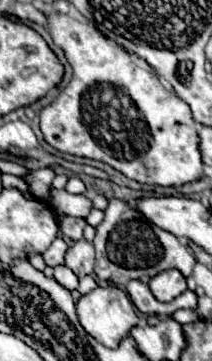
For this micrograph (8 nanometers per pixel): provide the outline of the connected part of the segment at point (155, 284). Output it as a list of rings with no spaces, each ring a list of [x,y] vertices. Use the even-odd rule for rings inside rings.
[[[167,269],[163,273],[157,273],[149,281],[149,287],[159,301],[173,301],[177,295],[181,295],[187,289],[187,283],[177,269]]]

